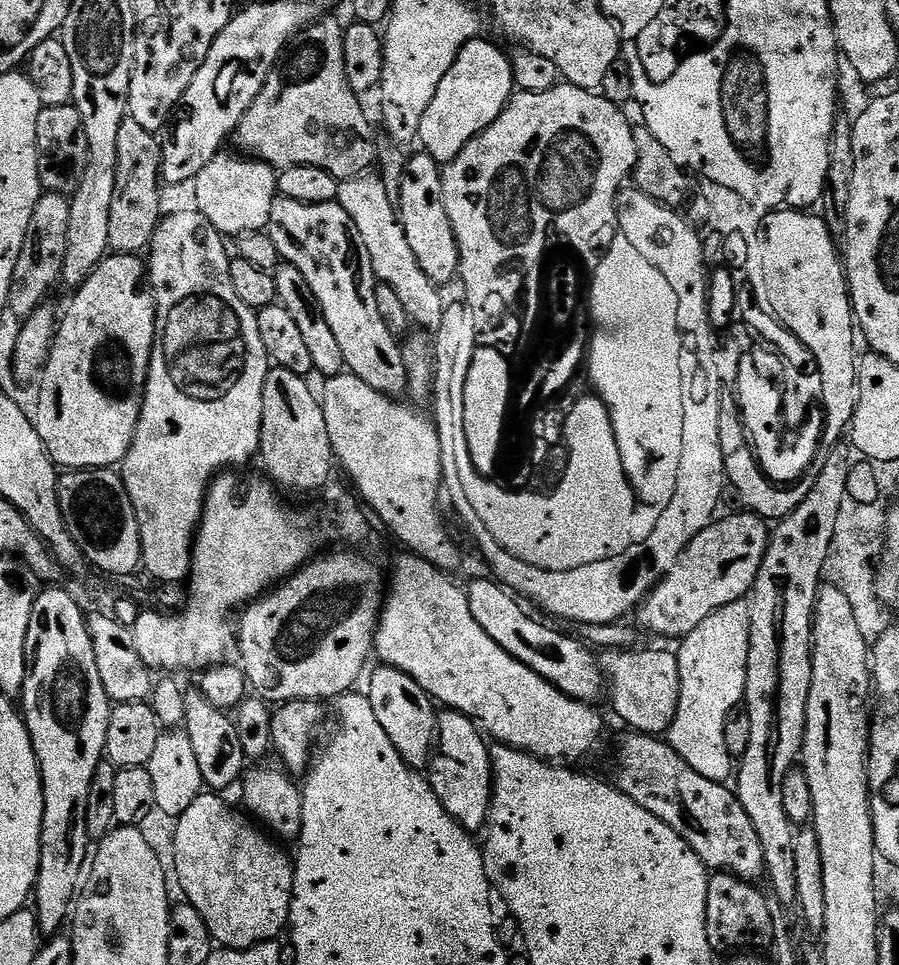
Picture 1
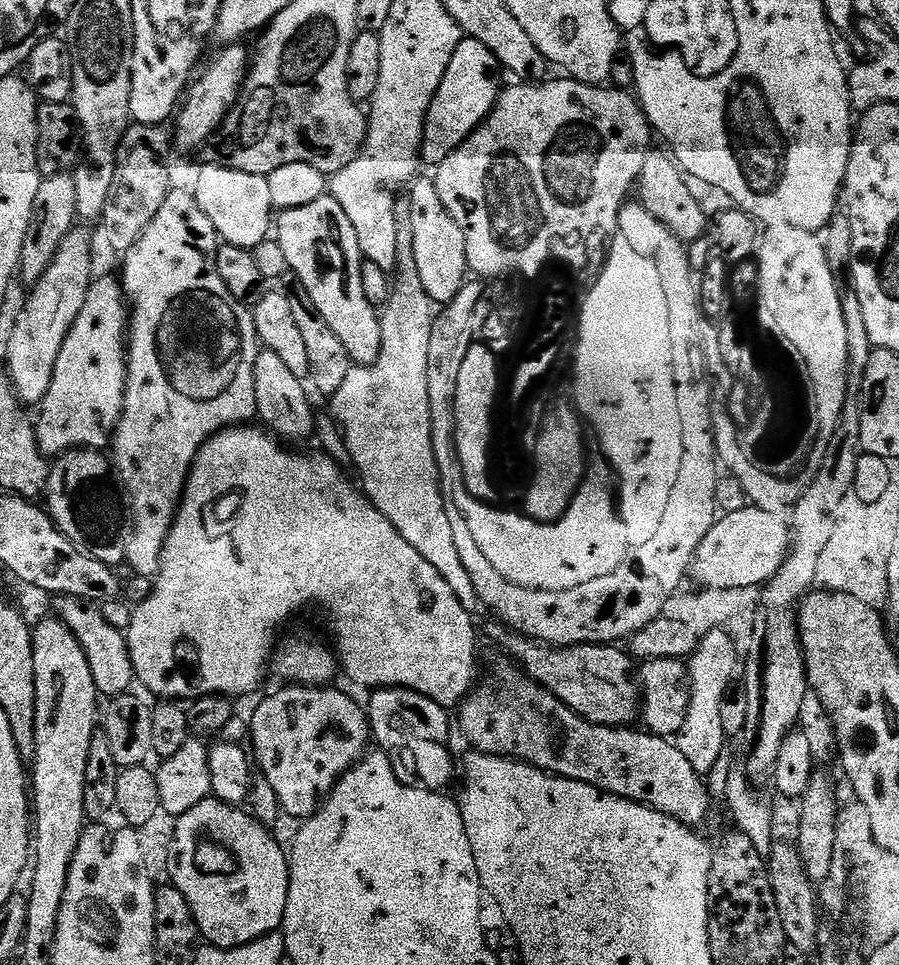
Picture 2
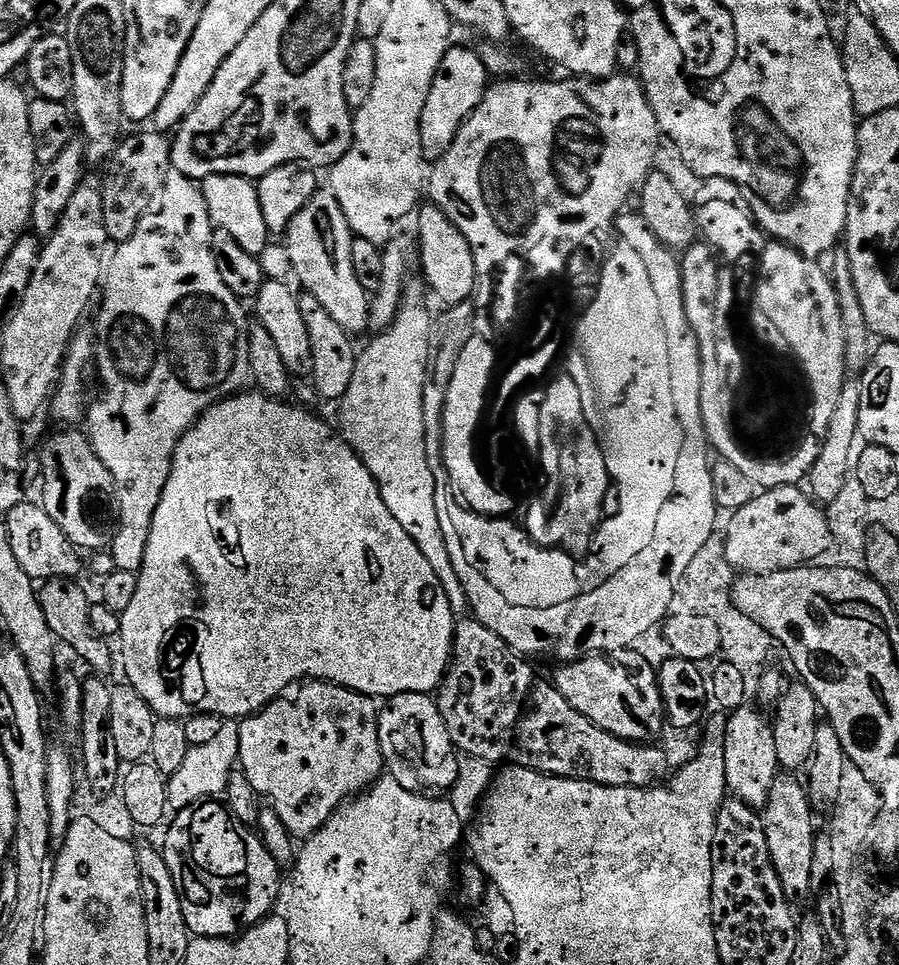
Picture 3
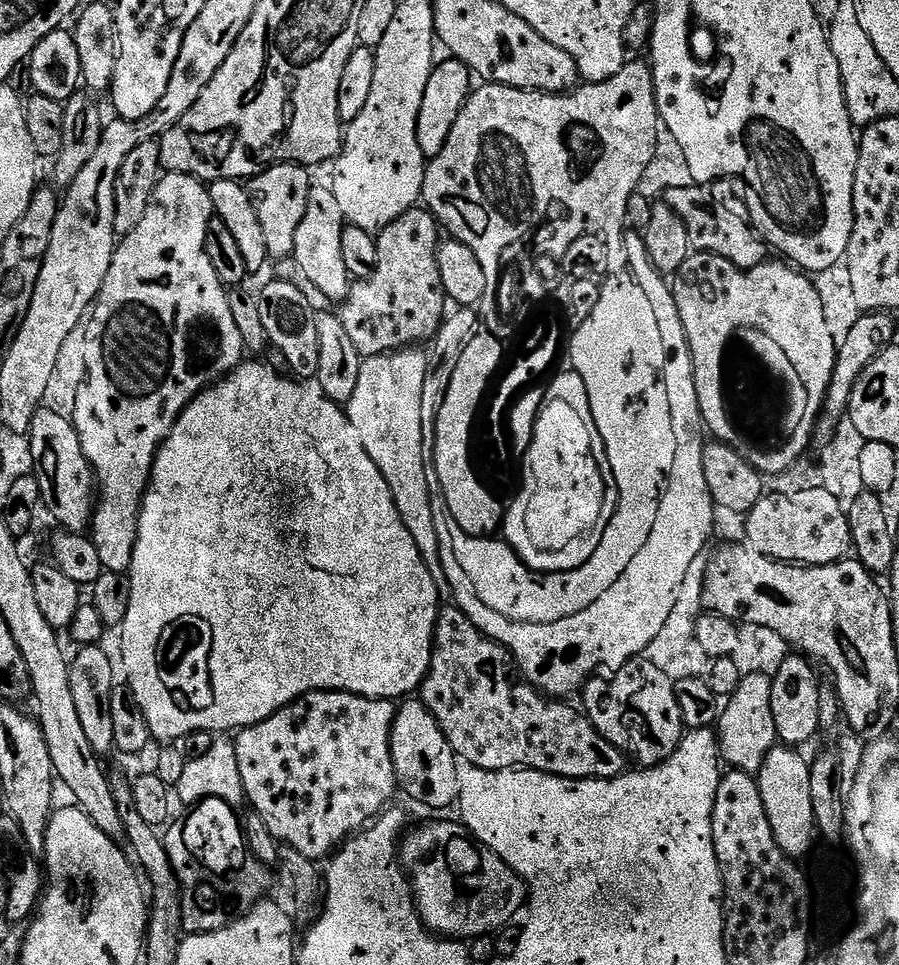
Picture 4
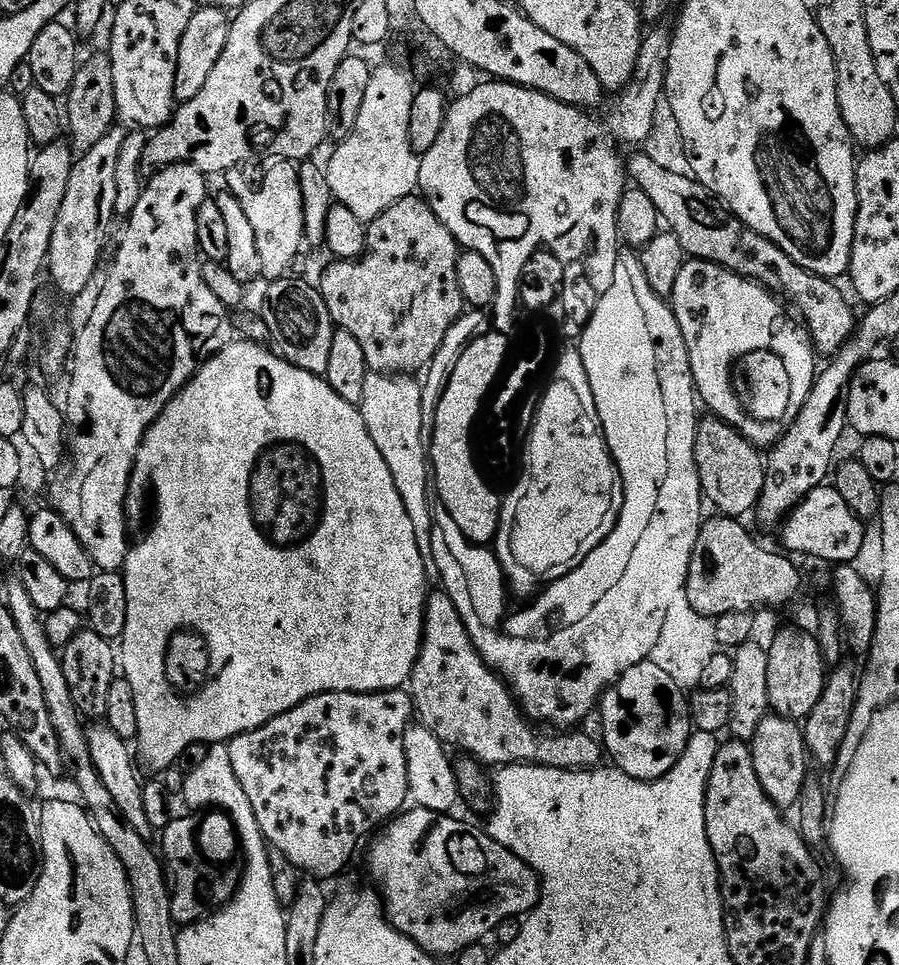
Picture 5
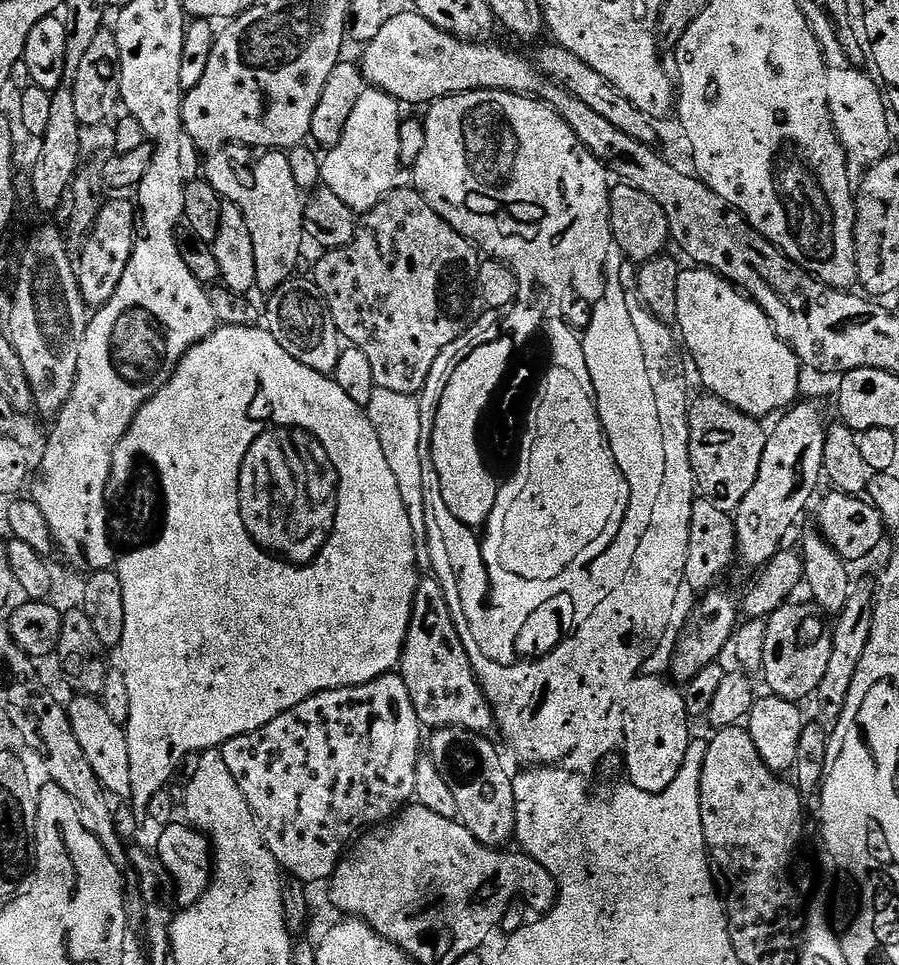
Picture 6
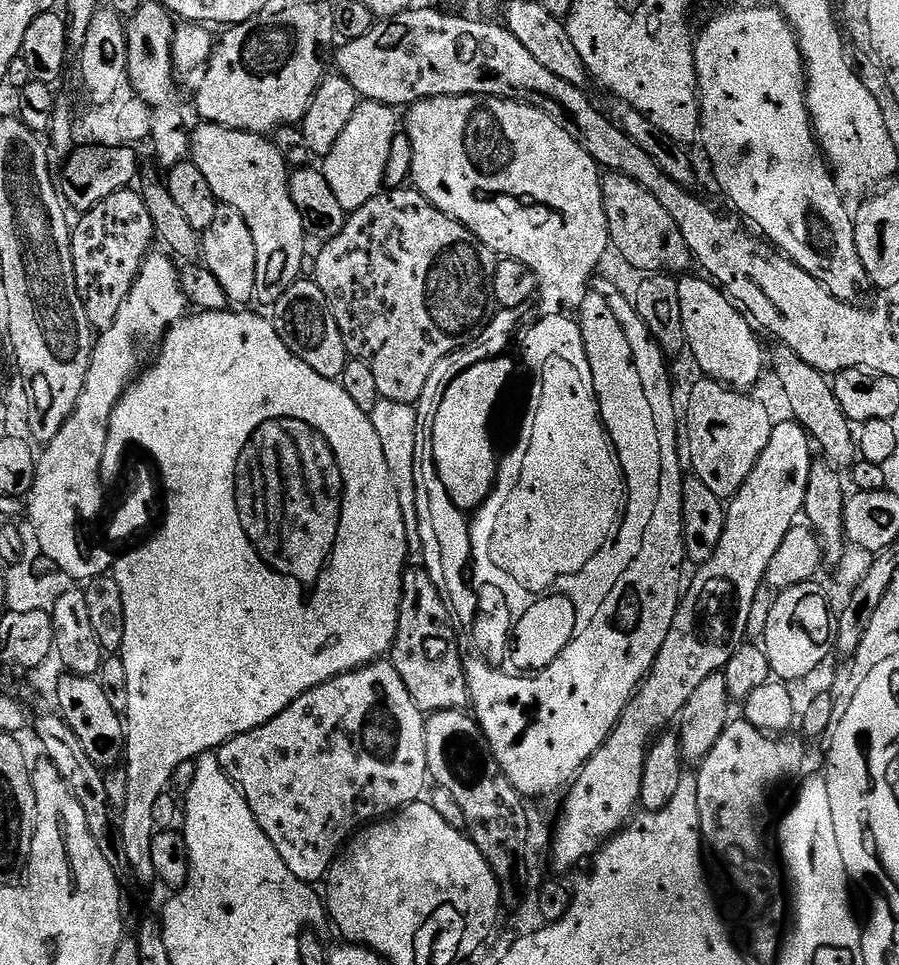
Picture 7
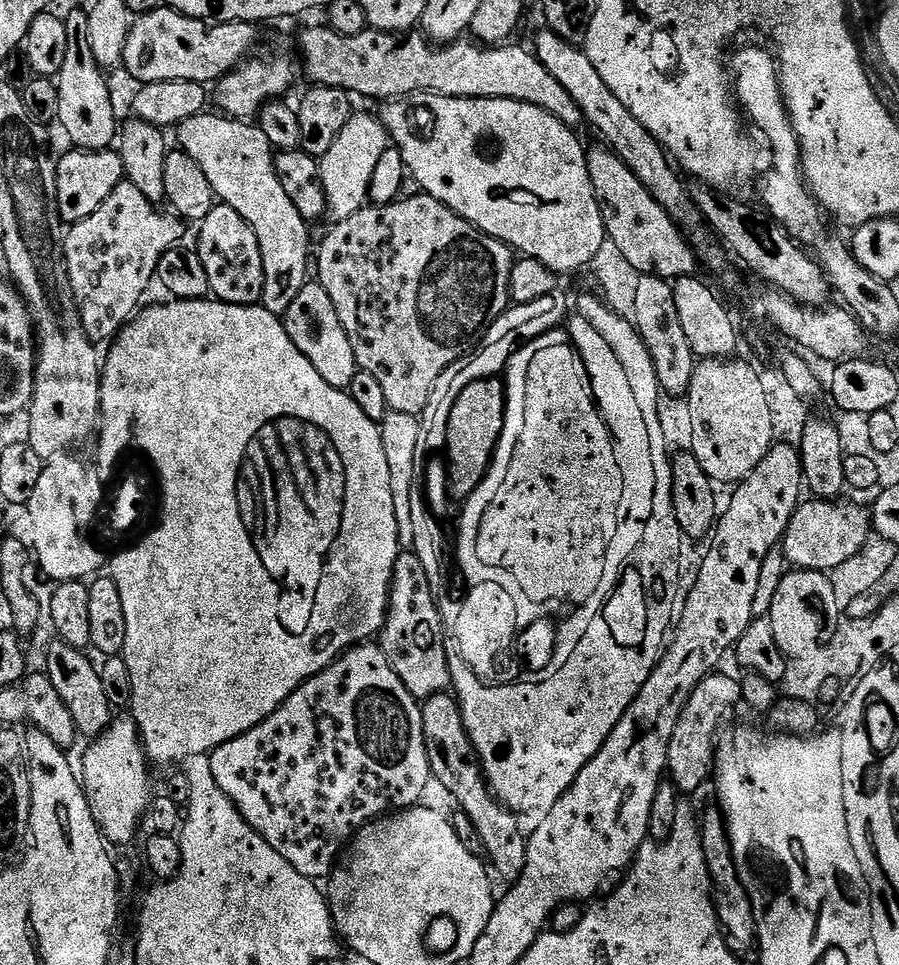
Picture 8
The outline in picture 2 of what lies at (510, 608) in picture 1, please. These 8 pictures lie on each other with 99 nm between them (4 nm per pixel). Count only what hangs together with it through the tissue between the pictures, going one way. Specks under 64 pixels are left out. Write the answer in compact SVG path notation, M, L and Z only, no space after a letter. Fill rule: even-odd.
M495 622L488 628L488 636L509 652L511 659L523 667L531 680L538 682L547 692L556 695L572 712L591 724L628 726L642 712L642 693L634 679L634 660L620 646L578 644L561 648L551 644L530 642L528 637L509 630ZM633 664L633 668L632 668Z

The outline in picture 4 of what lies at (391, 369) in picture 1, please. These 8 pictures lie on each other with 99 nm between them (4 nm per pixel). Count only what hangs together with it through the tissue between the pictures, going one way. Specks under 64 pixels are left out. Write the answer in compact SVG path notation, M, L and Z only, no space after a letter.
M314 186L310 190L310 198L306 202L306 214L298 226L298 234L294 234L294 255L300 267L300 276L308 279L328 300L343 302L348 296L350 277L346 270L346 261L342 258L342 234L346 221L342 214L342 206L338 206L338 198L334 198L331 187Z

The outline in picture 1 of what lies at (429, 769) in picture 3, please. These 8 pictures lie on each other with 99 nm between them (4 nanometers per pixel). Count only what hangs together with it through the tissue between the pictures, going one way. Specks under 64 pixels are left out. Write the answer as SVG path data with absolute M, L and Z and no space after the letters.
M376 666L372 677L370 676L371 672L367 677L369 680L366 695L370 706L374 706L378 723L381 724L382 730L386 730L386 738L390 738L394 750L398 750L398 754L410 768L427 769L429 759L434 752L434 741L438 735L436 731L438 712L432 697L424 693L422 686L418 686L414 678L402 674L397 668Z

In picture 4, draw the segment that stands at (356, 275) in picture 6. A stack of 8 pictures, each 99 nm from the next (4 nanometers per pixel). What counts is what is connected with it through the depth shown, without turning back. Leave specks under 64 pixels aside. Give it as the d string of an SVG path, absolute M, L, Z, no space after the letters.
M417 206L411 208L406 214L402 214L402 218L398 218L394 222L390 222L390 226L386 226L376 236L376 245L378 246L378 266L374 270L374 274L369 280L356 280L348 289L348 296L339 305L338 315L342 326L346 326L346 334L350 334L350 342L354 342L354 350L358 350L358 354L362 358L370 356L381 356L387 352L399 352L401 348L411 348L413 346L423 345L423 340L431 341L440 329L440 325L446 319L446 311L444 312L444 304L446 305L446 297L444 287L442 286L442 274L439 270L439 250L442 243L442 228L435 216L428 211L427 207Z

